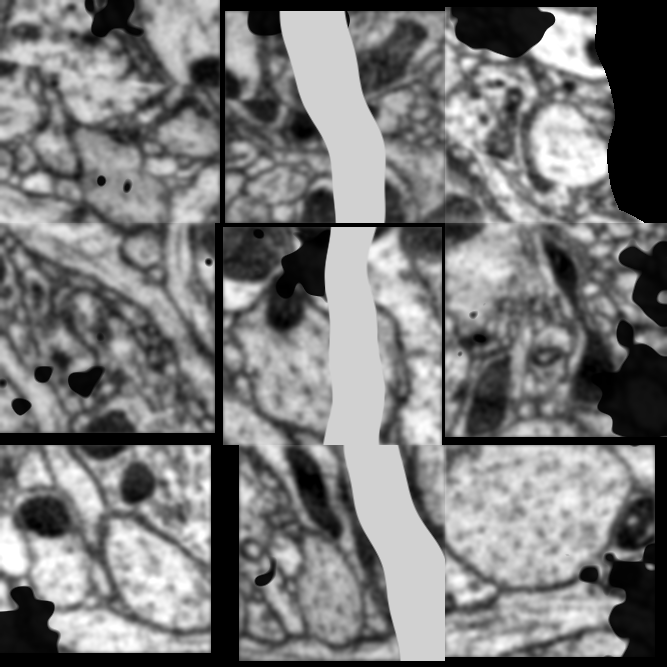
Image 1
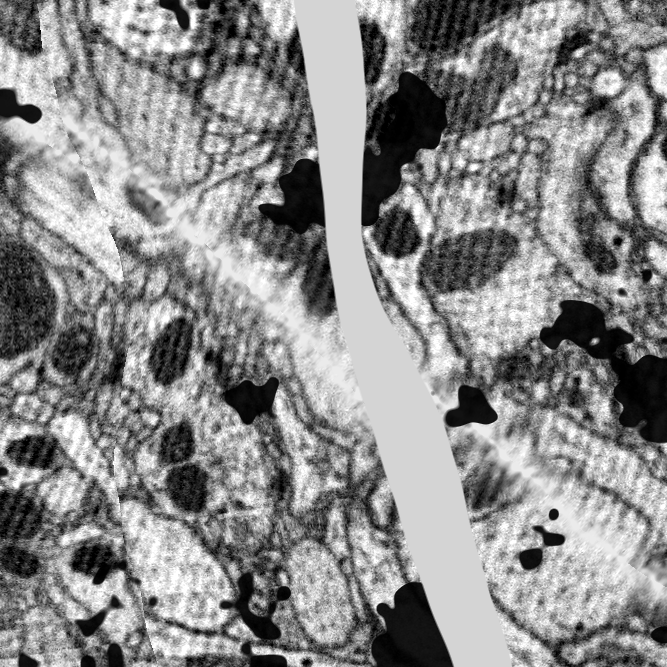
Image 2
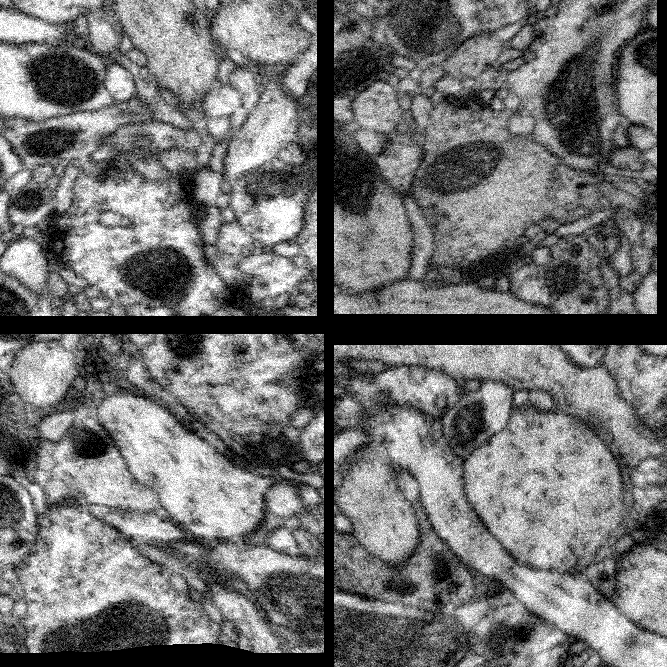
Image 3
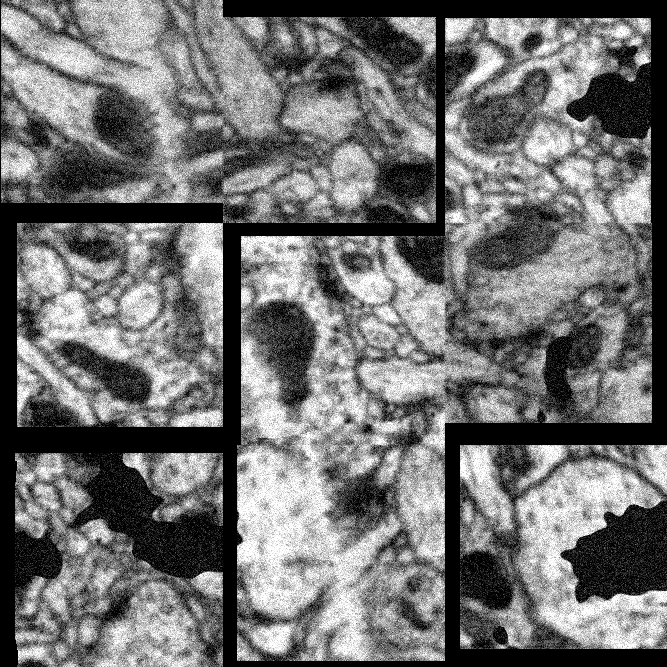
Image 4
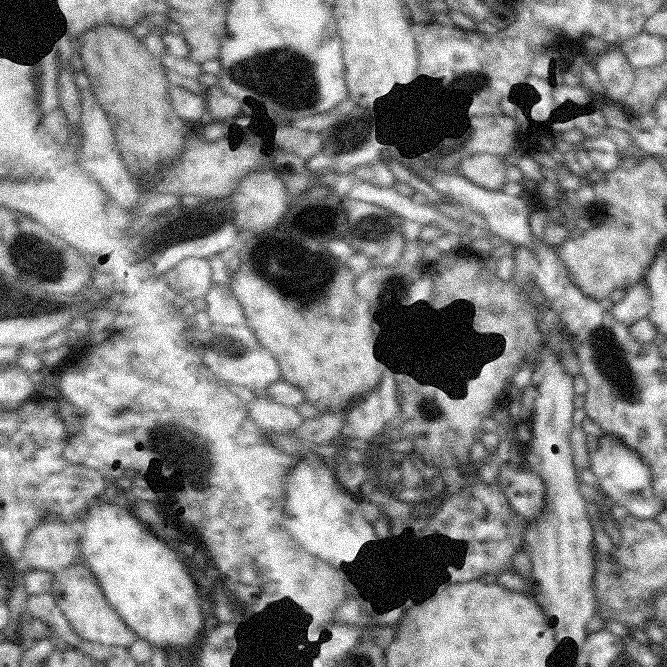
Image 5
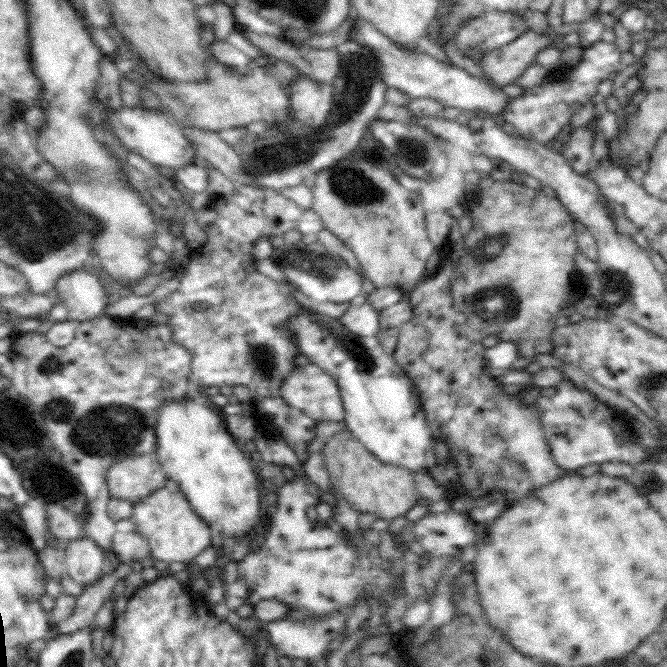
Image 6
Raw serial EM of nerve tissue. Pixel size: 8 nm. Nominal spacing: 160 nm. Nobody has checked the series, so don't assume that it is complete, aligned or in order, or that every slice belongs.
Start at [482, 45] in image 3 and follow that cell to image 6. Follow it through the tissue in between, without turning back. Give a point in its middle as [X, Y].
[505, 64]

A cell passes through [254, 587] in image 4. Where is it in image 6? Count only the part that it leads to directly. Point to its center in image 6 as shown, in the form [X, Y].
[220, 483]

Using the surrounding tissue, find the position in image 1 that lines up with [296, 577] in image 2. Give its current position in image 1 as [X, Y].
[292, 554]

